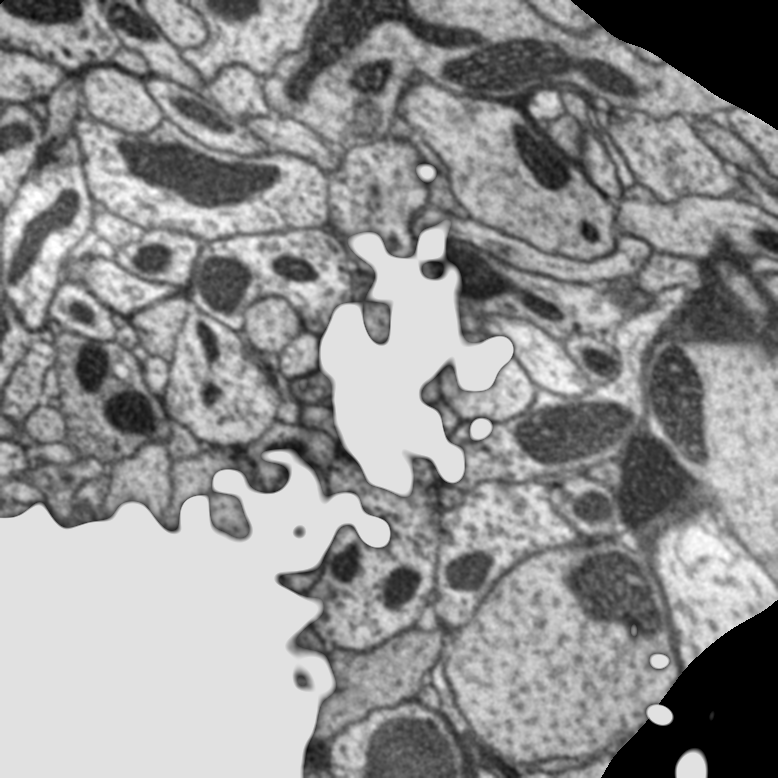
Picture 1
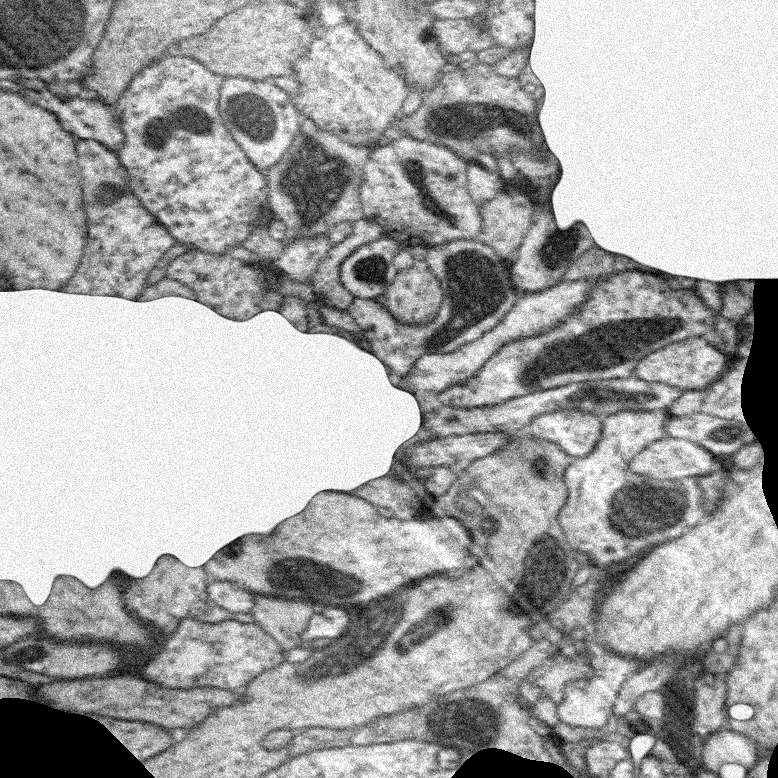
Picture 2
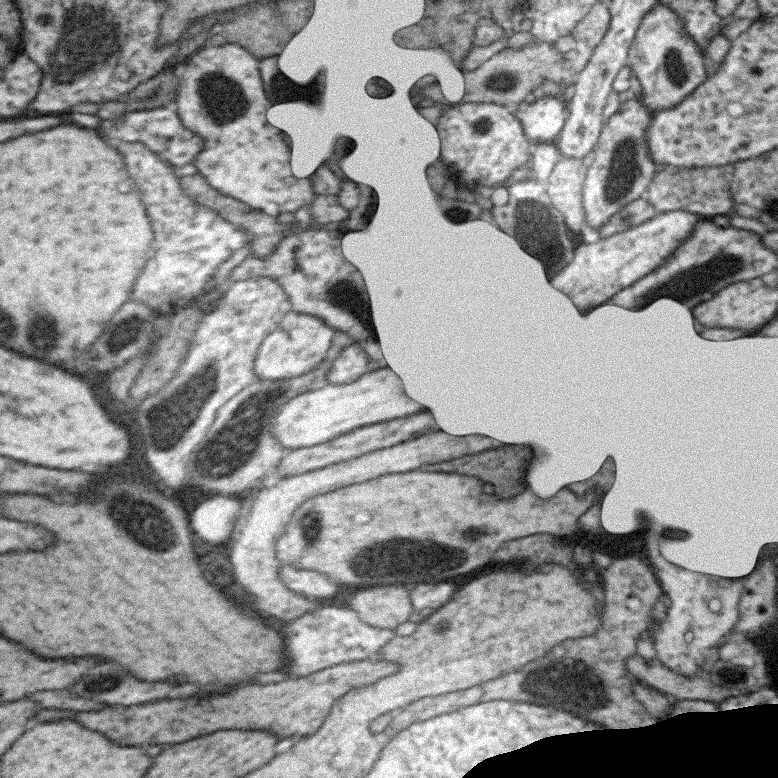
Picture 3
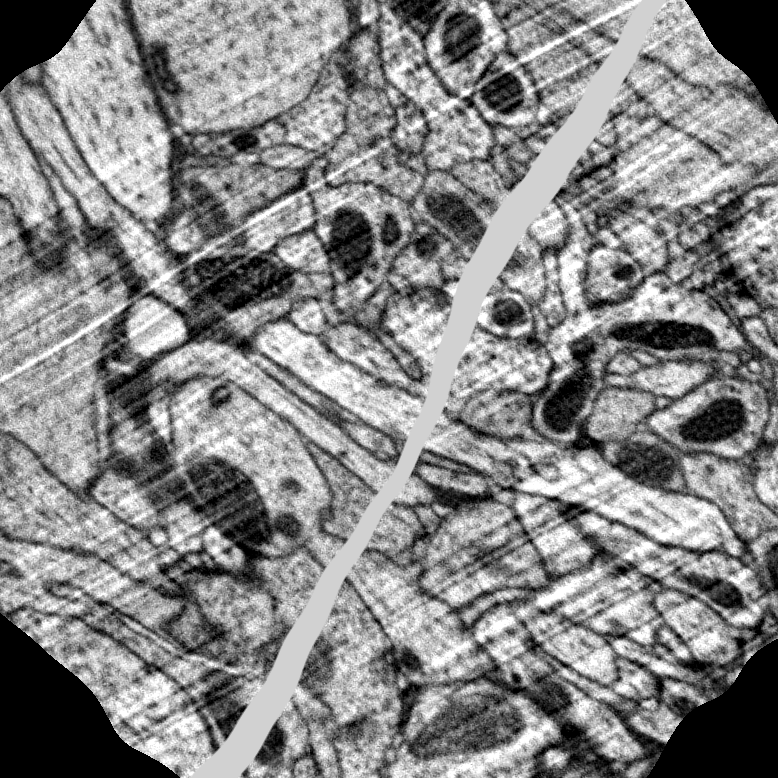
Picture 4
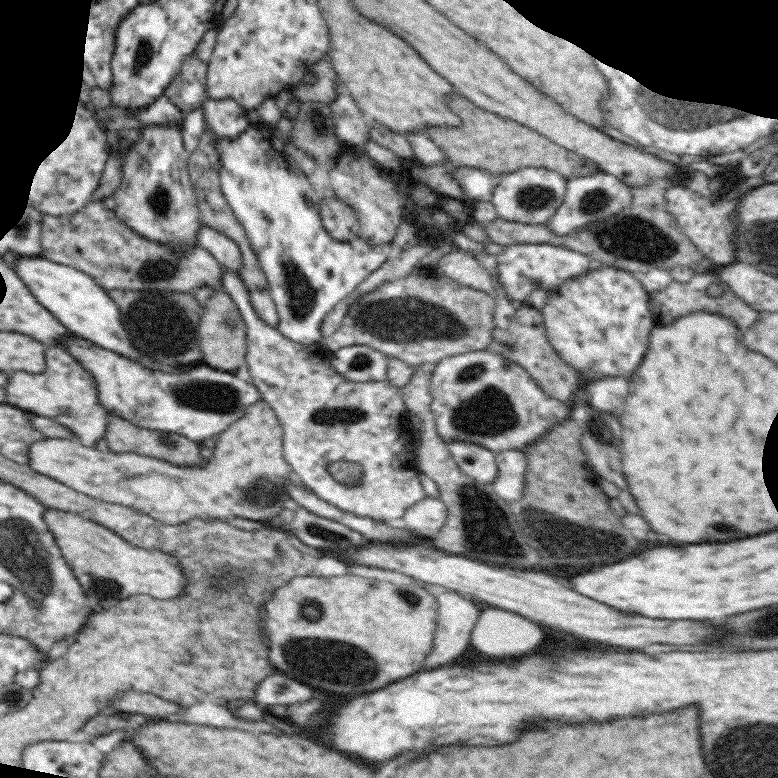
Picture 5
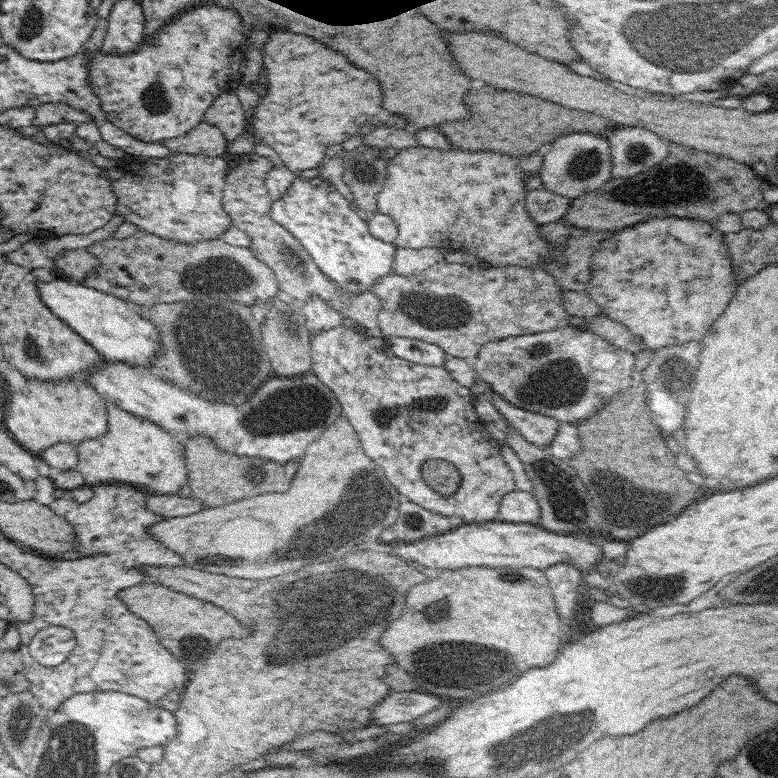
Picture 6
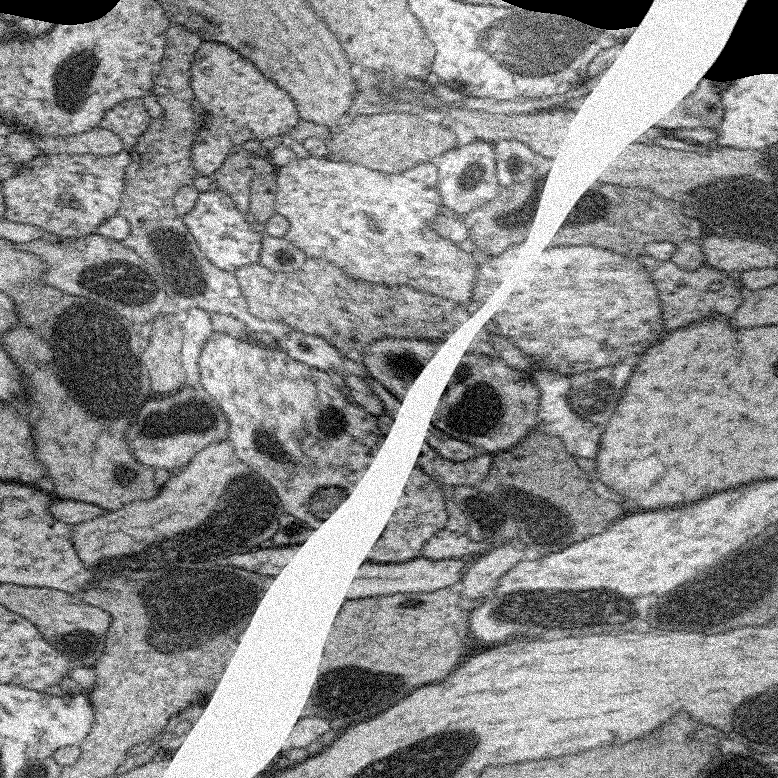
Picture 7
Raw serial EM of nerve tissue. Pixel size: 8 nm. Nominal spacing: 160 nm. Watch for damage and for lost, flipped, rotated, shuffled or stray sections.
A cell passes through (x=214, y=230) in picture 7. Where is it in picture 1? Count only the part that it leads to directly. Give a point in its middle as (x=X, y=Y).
(x=307, y=268)

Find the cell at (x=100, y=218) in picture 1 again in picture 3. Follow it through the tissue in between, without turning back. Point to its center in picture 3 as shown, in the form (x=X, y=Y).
(x=639, y=211)

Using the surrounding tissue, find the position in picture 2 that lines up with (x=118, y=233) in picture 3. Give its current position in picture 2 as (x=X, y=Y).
(x=65, y=226)

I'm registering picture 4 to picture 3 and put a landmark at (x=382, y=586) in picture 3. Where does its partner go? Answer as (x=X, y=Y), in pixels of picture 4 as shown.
(x=195, y=497)

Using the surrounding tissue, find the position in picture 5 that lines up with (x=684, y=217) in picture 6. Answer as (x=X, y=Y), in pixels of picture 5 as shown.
(x=617, y=261)

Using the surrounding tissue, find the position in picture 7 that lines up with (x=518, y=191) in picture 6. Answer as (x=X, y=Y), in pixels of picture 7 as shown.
(x=404, y=208)

